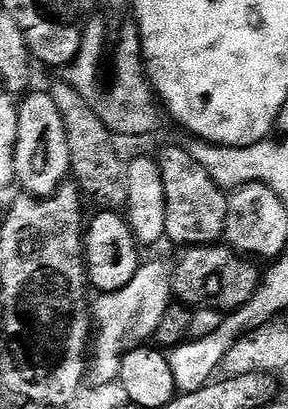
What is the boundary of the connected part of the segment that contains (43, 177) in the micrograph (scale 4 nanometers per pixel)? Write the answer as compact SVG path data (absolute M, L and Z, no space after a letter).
M46 90L32 93L30 92L18 106L16 180L26 194L36 198L47 198L70 176L69 143L66 125L55 105L53 95Z

